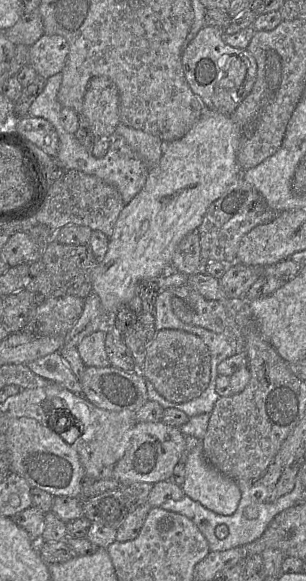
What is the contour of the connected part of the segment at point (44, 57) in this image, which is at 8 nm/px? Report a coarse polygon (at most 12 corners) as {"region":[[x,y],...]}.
{"region":[[44,34],[30,46],[29,65],[47,79],[64,69],[69,45]]}

